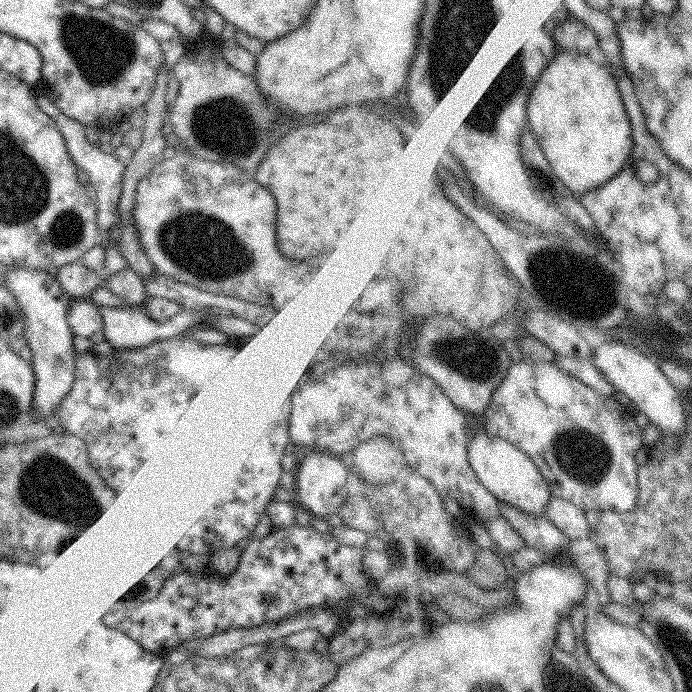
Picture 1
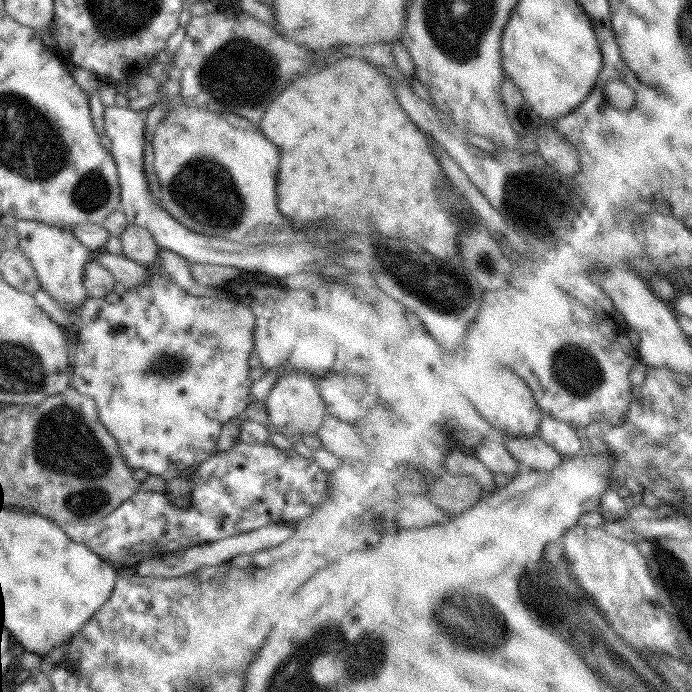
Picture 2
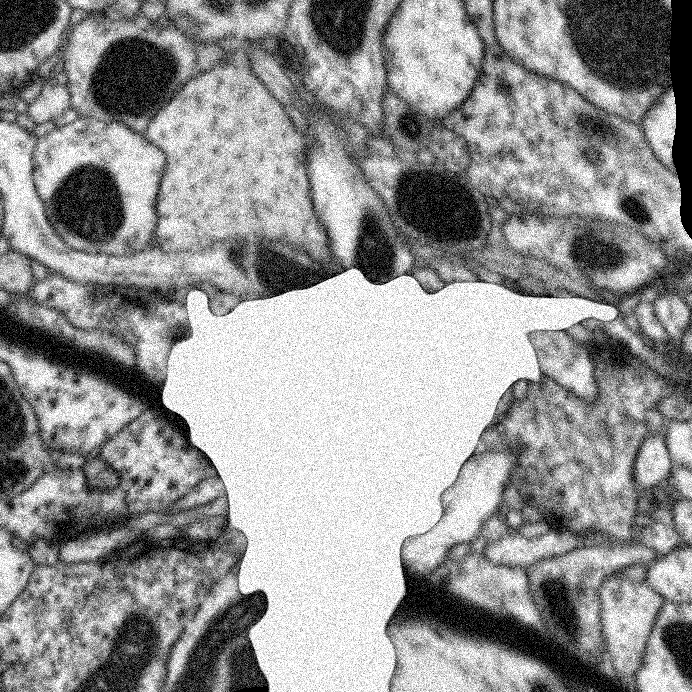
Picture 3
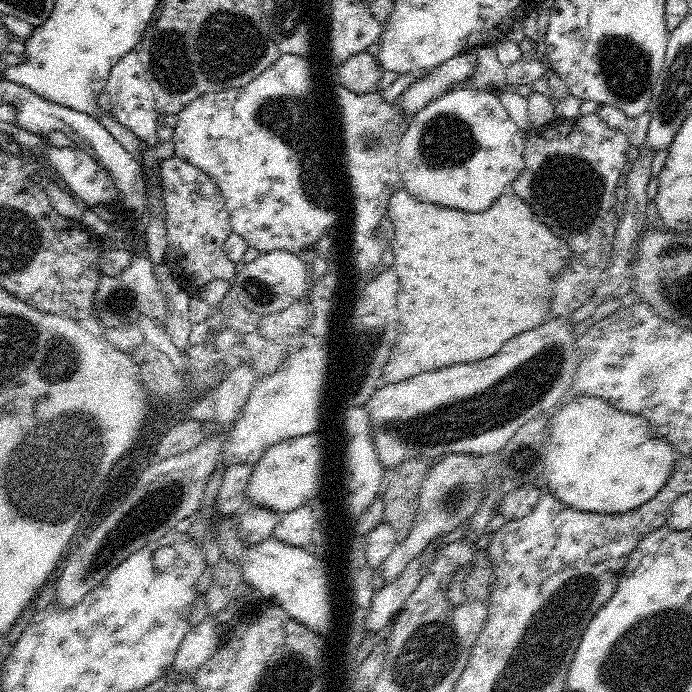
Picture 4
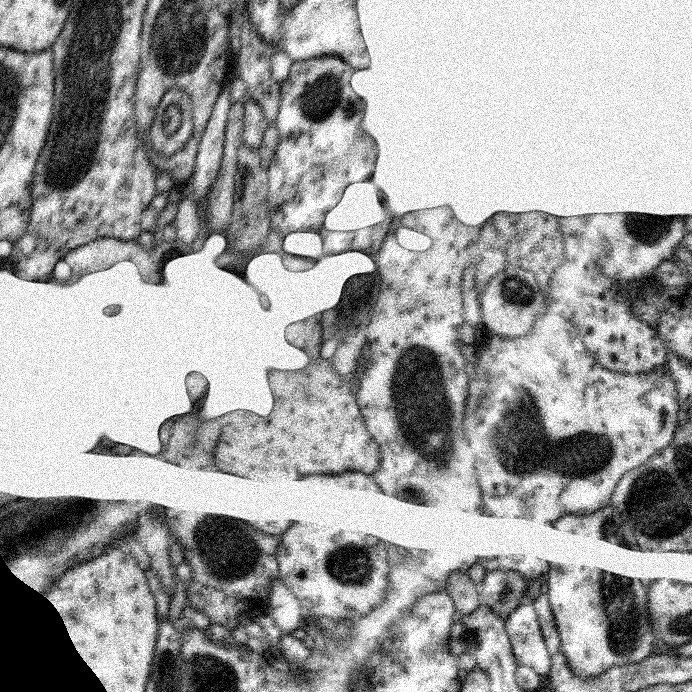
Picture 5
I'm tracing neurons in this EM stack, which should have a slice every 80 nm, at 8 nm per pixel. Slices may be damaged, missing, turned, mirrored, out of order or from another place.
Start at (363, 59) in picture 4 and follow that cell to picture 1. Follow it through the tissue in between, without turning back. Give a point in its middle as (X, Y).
(126, 285)

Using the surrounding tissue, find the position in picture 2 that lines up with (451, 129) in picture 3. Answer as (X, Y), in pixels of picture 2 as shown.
(565, 136)

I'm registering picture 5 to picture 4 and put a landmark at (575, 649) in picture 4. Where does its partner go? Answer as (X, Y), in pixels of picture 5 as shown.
(53, 97)

